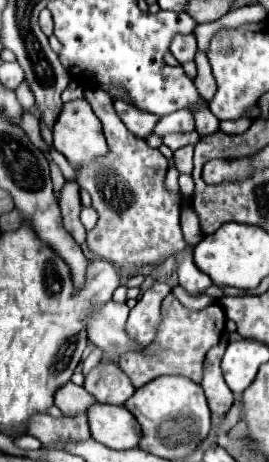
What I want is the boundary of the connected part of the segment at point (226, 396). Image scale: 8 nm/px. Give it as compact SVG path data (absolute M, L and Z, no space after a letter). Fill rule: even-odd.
M224 336L216 346L212 346L204 360L204 380L202 388L208 398L208 406L214 414L226 414L234 402L234 396L230 388L226 386L220 370L220 360L224 356L224 350L228 346L228 336Z

